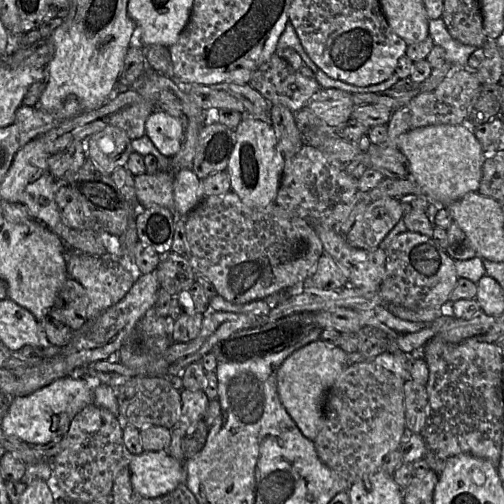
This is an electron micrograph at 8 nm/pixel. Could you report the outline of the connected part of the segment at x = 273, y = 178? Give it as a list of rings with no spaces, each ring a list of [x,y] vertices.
[[[243,116],[234,133],[235,143],[226,168],[231,191],[235,192],[247,206],[264,208],[276,200],[285,163],[273,127],[268,120]]]

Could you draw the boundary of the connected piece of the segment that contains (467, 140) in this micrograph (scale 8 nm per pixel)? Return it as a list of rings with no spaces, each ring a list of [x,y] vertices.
[[[440,124],[413,129],[399,137],[397,148],[407,158],[410,178],[440,206],[446,207],[467,193],[478,191],[485,154],[468,125]]]

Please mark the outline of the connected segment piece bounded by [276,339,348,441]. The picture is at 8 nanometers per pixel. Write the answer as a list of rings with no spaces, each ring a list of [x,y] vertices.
[[[318,339],[287,357],[276,373],[280,401],[301,433],[315,440],[322,427],[326,394],[348,365],[348,354],[339,346]]]

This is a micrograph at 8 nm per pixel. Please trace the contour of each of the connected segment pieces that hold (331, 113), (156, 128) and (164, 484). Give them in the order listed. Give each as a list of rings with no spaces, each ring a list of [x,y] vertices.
[[[320,88],[307,106],[327,127],[338,127],[351,119],[352,94],[340,89]]]
[[[154,111],[145,122],[145,134],[157,150],[168,158],[180,151],[184,133],[181,121],[162,111]]]
[[[144,451],[132,455],[129,467],[134,492],[146,498],[164,496],[185,483],[185,463],[174,459],[167,451]]]

